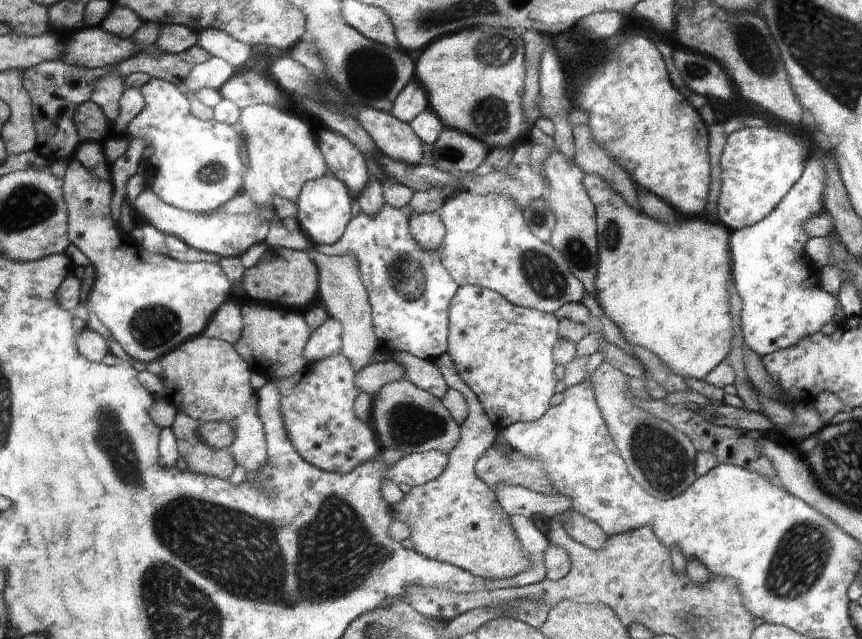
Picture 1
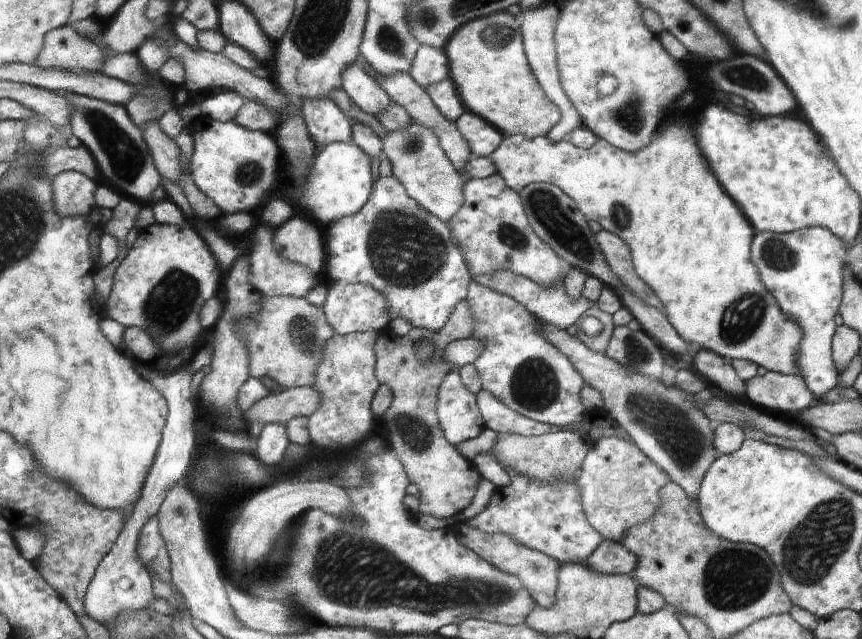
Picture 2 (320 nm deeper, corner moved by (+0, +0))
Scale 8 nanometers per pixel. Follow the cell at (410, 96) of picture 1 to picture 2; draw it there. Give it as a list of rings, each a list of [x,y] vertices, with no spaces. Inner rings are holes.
[[[430,45],[420,46],[409,72],[420,87],[426,88],[431,84],[436,84],[449,74],[450,63],[444,48],[434,48]]]

